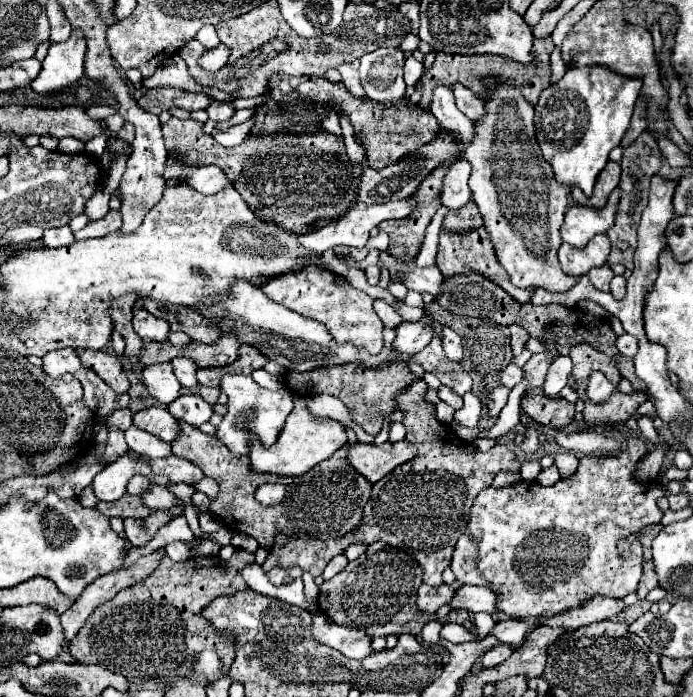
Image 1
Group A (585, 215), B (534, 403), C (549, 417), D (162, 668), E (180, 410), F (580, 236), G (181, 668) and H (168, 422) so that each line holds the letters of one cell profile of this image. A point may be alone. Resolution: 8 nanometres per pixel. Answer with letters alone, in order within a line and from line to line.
A F
B C
D G
E
H

